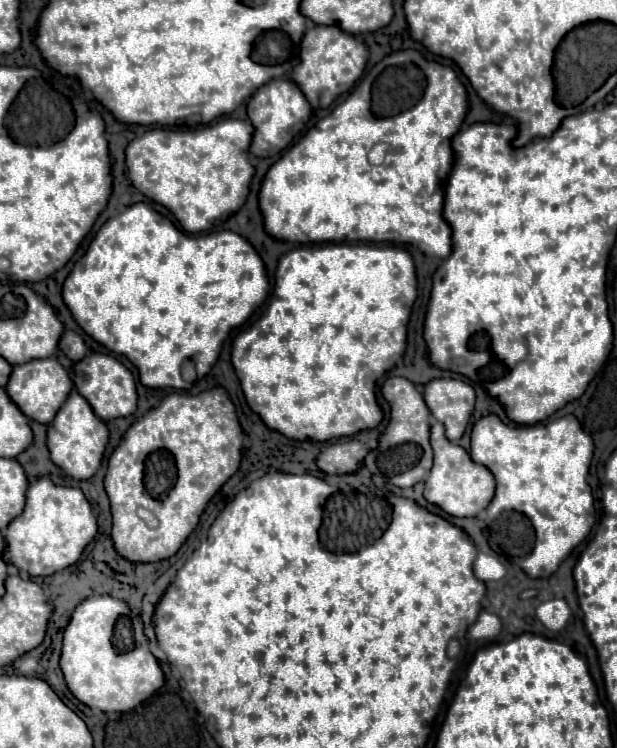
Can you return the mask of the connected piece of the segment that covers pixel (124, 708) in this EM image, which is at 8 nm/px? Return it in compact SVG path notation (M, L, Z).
M92 596L86 598L84 602L80 602L64 630L62 636L62 654L60 654L60 668L66 680L68 690L86 706L90 708L98 708L100 712L108 714L108 712L128 712L132 708L136 708L140 702L144 702L146 698L150 698L156 690L162 688L164 684L164 674L162 668L158 664L158 660L148 652L146 640L144 636L136 638L134 650L126 652L126 654L118 654L112 646L112 634L114 634L114 626L118 622L118 618L128 616L130 610L124 602L114 600L112 596Z

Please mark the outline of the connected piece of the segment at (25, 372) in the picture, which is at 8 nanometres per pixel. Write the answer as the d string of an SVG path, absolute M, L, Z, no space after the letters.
M52 356L52 358L32 360L32 362L14 366L8 386L6 386L6 394L22 410L22 414L26 414L28 418L32 418L40 424L50 424L54 420L58 408L66 400L70 388L72 388L72 380L68 378L66 370L60 366L60 362Z

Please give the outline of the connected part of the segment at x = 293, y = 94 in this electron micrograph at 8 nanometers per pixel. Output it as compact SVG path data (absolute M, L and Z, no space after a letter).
M286 78L270 80L262 88L258 88L246 108L248 108L246 110L248 118L254 126L250 154L254 154L258 158L270 158L270 156L276 156L278 152L282 152L284 148L288 148L292 144L292 140L296 138L296 134L302 130L302 126L308 122L310 112L312 112L310 104L306 102L304 94L300 92L300 88L292 80L286 80Z

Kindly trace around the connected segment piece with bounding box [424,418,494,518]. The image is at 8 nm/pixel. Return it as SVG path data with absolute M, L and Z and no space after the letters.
M430 418L430 444L434 450L434 466L426 478L424 498L430 504L438 506L440 510L444 510L446 514L456 516L456 518L474 518L482 510L486 510L486 506L490 504L490 500L494 496L492 474L484 466L474 464L464 448L448 442L444 436L442 424L434 418Z

